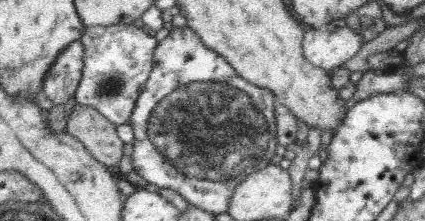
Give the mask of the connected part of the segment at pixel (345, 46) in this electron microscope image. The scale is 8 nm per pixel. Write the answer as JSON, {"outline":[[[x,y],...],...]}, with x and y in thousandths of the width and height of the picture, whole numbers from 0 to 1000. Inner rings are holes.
{"outline":[[[819,118],[791,122],[786,140],[720,122],[711,190],[720,271],[769,321],[814,290],[852,226],[852,208],[849,149],[833,149]]]}

